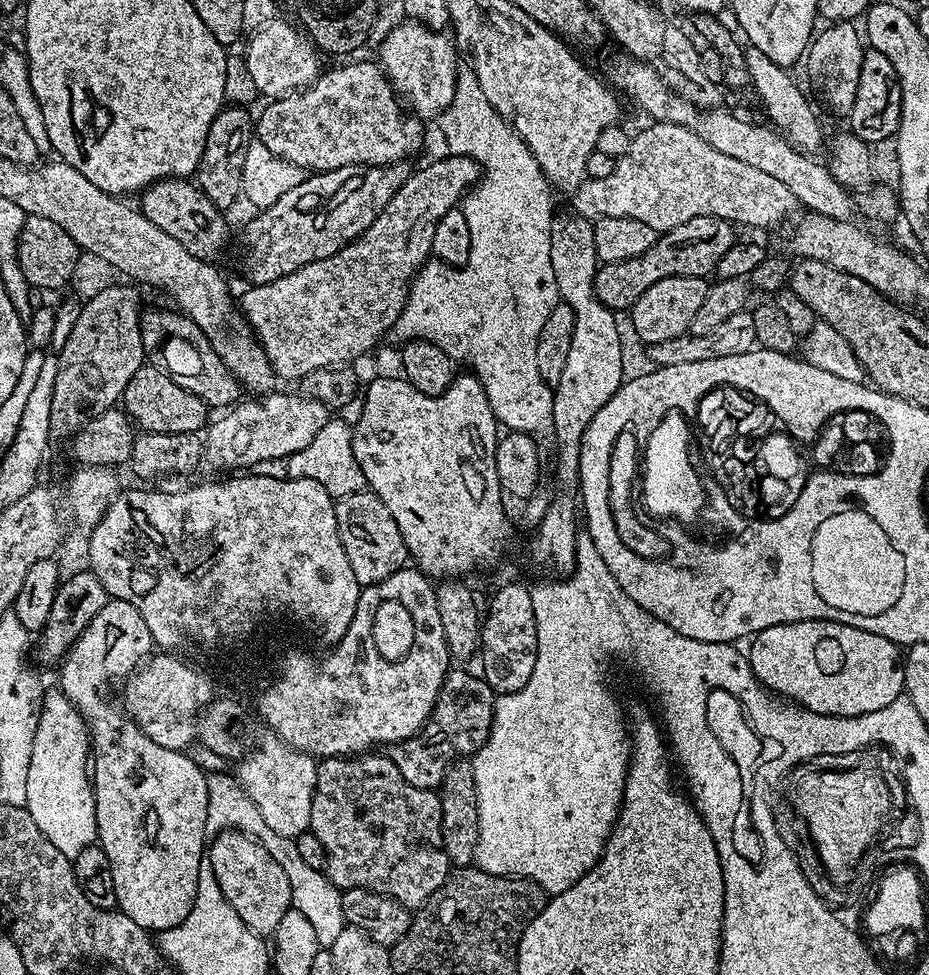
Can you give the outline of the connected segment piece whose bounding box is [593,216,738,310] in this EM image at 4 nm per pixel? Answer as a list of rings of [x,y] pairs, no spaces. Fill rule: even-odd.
[[[699,216],[694,222],[686,222],[682,226],[672,228],[668,232],[657,235],[654,246],[646,250],[638,258],[623,260],[618,264],[600,264],[593,280],[593,290],[597,298],[611,310],[631,309],[638,302],[638,298],[654,282],[662,282],[662,278],[671,276],[703,276],[711,277],[716,271],[718,262],[726,250],[738,239],[733,221],[720,220],[712,224],[712,216]],[[696,226],[696,234],[694,234]]]

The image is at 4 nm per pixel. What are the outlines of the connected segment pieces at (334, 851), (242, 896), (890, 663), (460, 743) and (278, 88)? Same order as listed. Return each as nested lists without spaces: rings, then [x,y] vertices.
[[[366,754],[361,758],[324,758],[317,763],[316,793],[312,799],[312,809],[310,810],[310,831],[316,835],[318,842],[322,842],[324,852],[328,855],[326,875],[331,880],[333,886],[341,890],[368,888],[372,892],[380,892],[392,900],[397,900],[403,908],[415,910],[421,908],[444,885],[444,879],[448,877],[450,871],[448,855],[444,849],[444,839],[442,838],[442,806],[440,805],[440,797],[435,791],[419,789],[412,786],[410,782],[406,782],[402,774],[399,773],[398,766],[386,754],[380,754],[380,756],[372,755],[376,754]]]
[[[225,830],[215,833],[213,842],[206,852],[207,863],[216,876],[217,884],[226,902],[237,912],[250,931],[268,938],[289,908],[293,907],[288,872],[274,859],[257,840],[239,830]]]
[[[799,620],[757,632],[749,644],[748,664],[761,685],[809,712],[861,716],[890,706],[904,692],[902,652],[898,645],[854,626],[833,620]]]
[[[449,667],[431,715],[437,730],[448,739],[449,746],[454,751],[461,752],[464,755],[461,757],[464,758],[471,757],[488,741],[496,713],[491,683],[483,675],[480,676],[475,676],[464,668]]]
[[[269,18],[251,33],[253,34],[252,41],[248,44],[248,76],[252,79],[253,86],[262,95],[266,96],[265,98],[277,98],[283,96],[285,93],[291,93],[293,90],[307,85],[317,75],[317,49],[314,47],[311,39],[295,23],[293,24],[287,24],[284,20]]]

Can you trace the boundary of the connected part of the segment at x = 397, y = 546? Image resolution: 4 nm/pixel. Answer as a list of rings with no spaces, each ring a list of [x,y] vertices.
[[[370,490],[341,496],[335,505],[339,538],[354,571],[354,578],[361,587],[372,587],[383,582],[407,563],[408,549],[393,515],[390,510],[386,510],[385,503]]]

